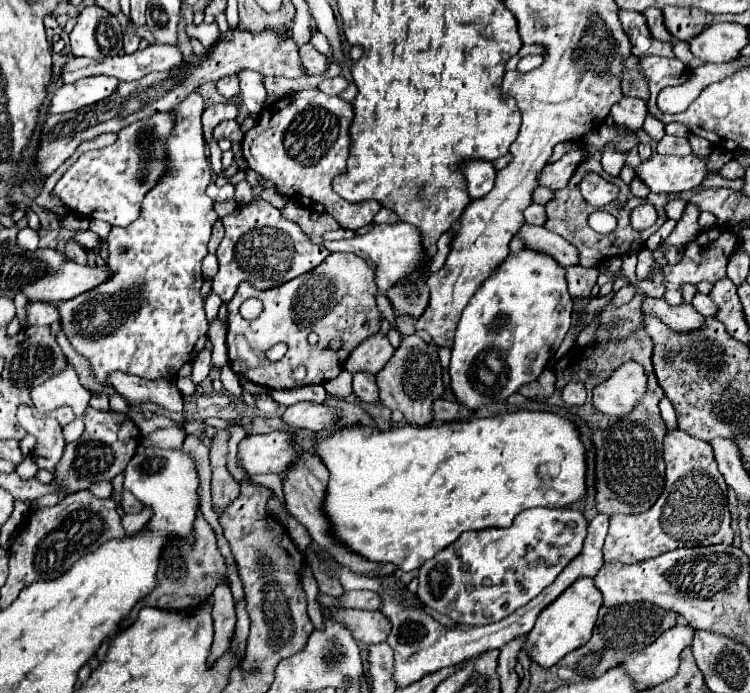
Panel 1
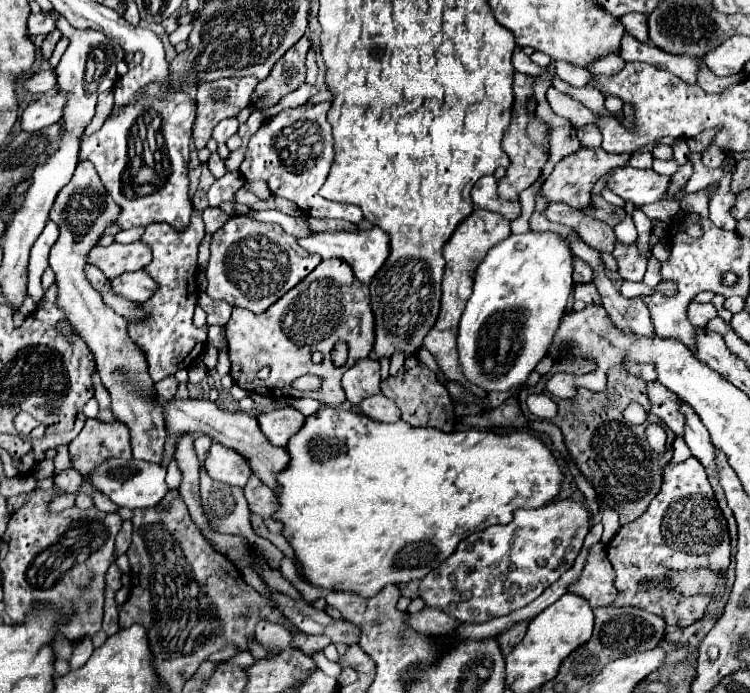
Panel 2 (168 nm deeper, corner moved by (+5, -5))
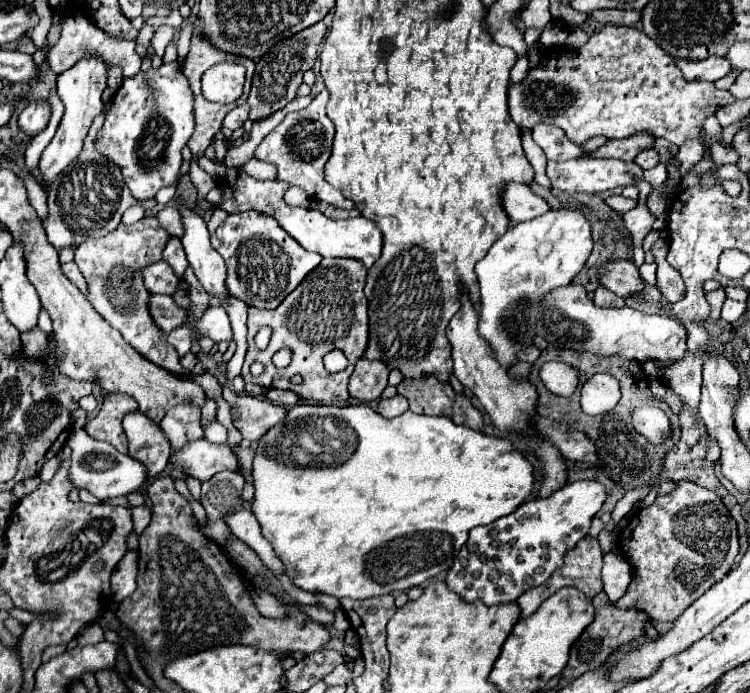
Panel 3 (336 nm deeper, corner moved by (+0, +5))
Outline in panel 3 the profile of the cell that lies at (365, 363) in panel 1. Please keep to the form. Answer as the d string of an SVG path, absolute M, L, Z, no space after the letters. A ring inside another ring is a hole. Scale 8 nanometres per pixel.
M361 358L349 378L349 394L361 402L373 402L387 386L389 368L379 360Z

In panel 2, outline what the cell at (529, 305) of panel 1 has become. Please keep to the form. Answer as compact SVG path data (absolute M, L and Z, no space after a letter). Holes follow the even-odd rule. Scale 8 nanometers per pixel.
M528 230L524 234L512 234L506 240L498 242L494 248L490 248L490 252L476 270L474 290L458 328L460 364L464 376L472 384L492 392L492 390L510 390L526 382L528 374L546 356L554 330L566 310L566 300L574 284L572 262L574 254L570 250L568 240L556 232Z

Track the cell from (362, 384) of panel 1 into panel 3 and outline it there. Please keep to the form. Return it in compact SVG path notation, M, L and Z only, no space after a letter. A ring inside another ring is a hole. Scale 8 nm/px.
M395 394L391 398L381 398L377 402L377 412L385 418L395 418L395 416L403 414L407 408L409 408L409 404L401 394Z

